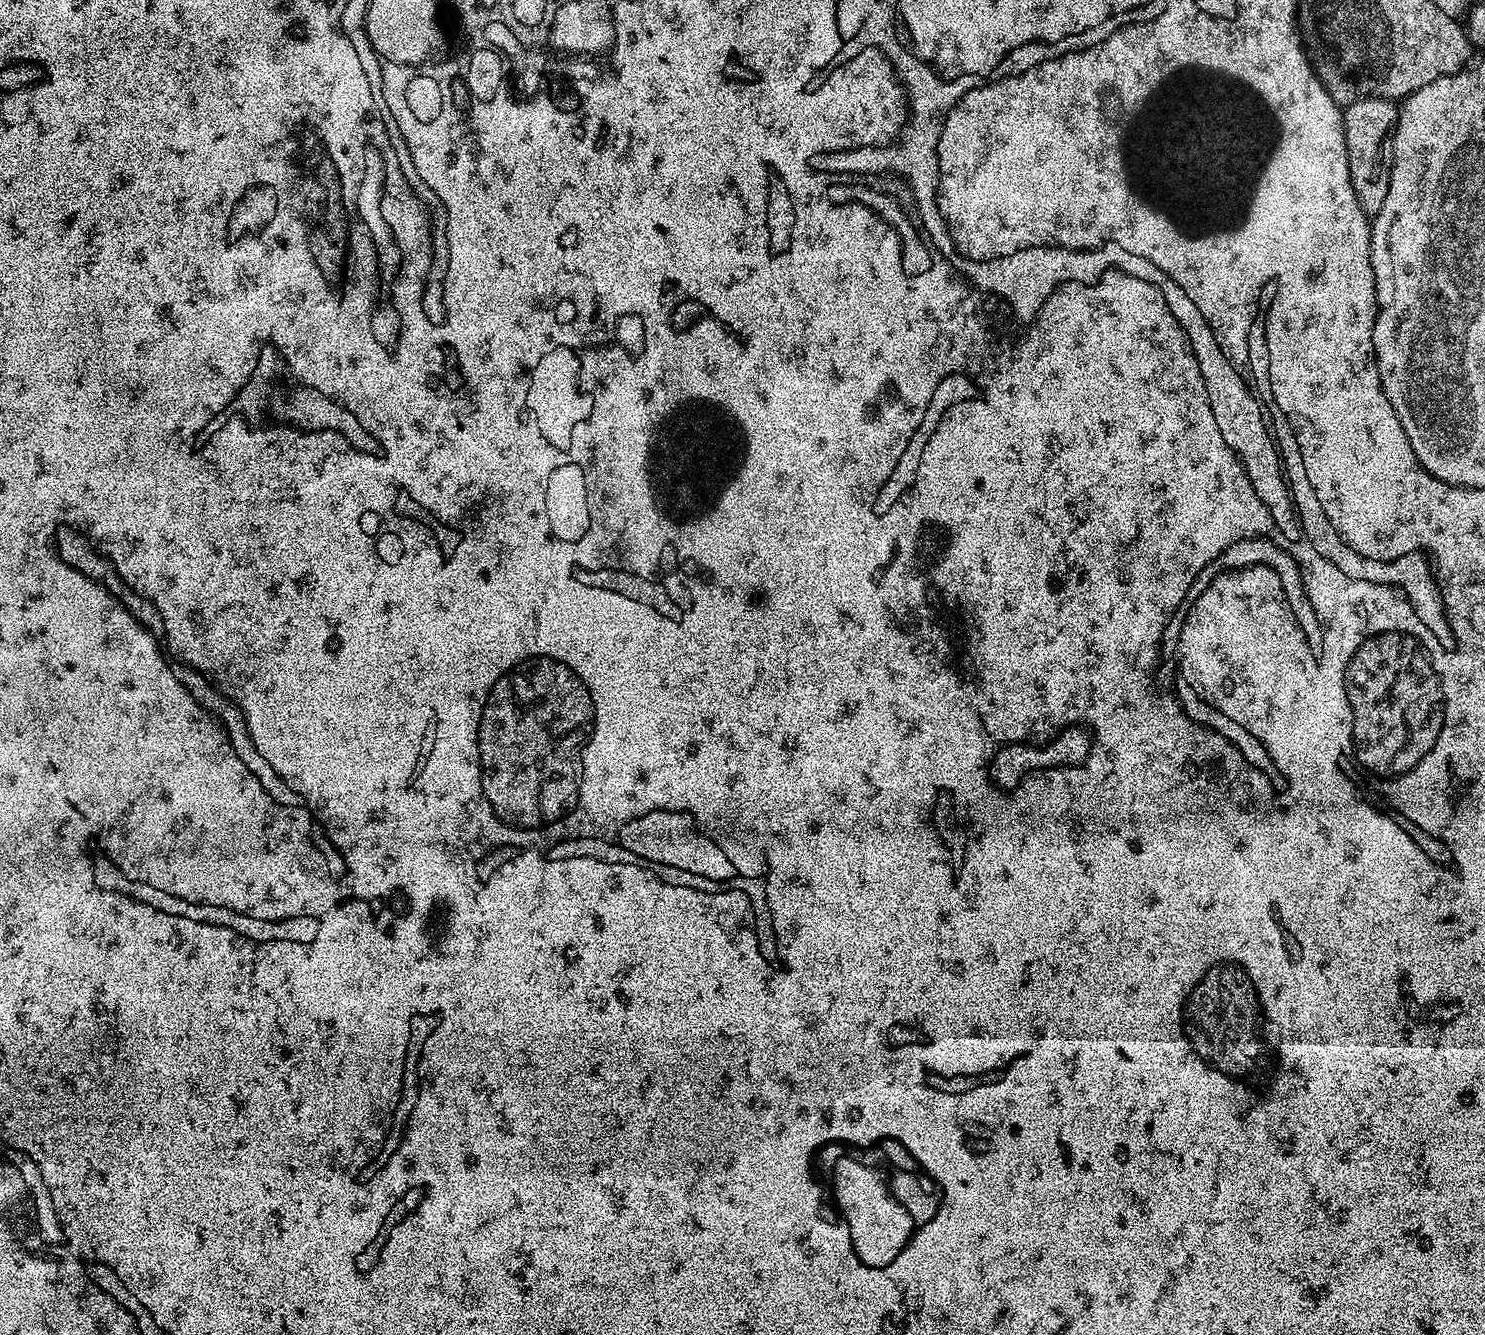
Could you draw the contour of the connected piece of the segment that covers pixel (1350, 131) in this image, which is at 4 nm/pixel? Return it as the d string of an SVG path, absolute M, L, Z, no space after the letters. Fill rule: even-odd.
M1366 96L1363 100L1349 104L1343 109L1344 138L1346 140L1346 158L1350 166L1350 182L1354 186L1354 194L1362 206L1362 210L1371 218L1382 210L1382 202L1386 202L1386 190L1390 190L1390 168L1386 163L1386 145L1396 126L1398 104L1395 100L1386 100L1382 96Z

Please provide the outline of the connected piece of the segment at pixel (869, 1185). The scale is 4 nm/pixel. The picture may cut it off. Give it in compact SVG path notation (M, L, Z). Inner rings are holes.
M888 1132L872 1140L848 1140L848 1136L820 1140L808 1152L808 1180L820 1188L824 1208L844 1224L852 1260L868 1272L888 1272L916 1244L916 1236L948 1208L948 1192L932 1176L932 1168L900 1136L888 1136Z

